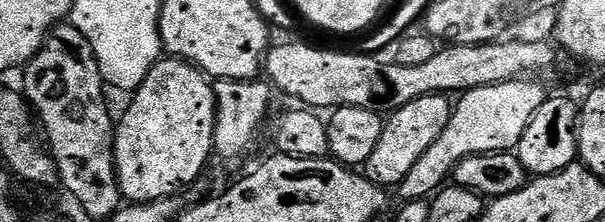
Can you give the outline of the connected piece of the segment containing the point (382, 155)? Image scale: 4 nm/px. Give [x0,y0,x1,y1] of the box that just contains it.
[365,93,452,187]

